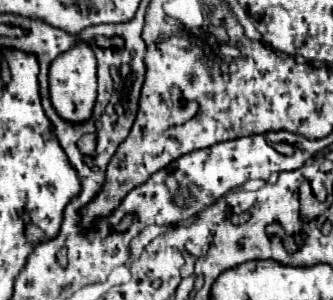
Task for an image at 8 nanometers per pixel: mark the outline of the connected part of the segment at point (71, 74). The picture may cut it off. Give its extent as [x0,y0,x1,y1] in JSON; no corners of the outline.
[48,40,98,124]

